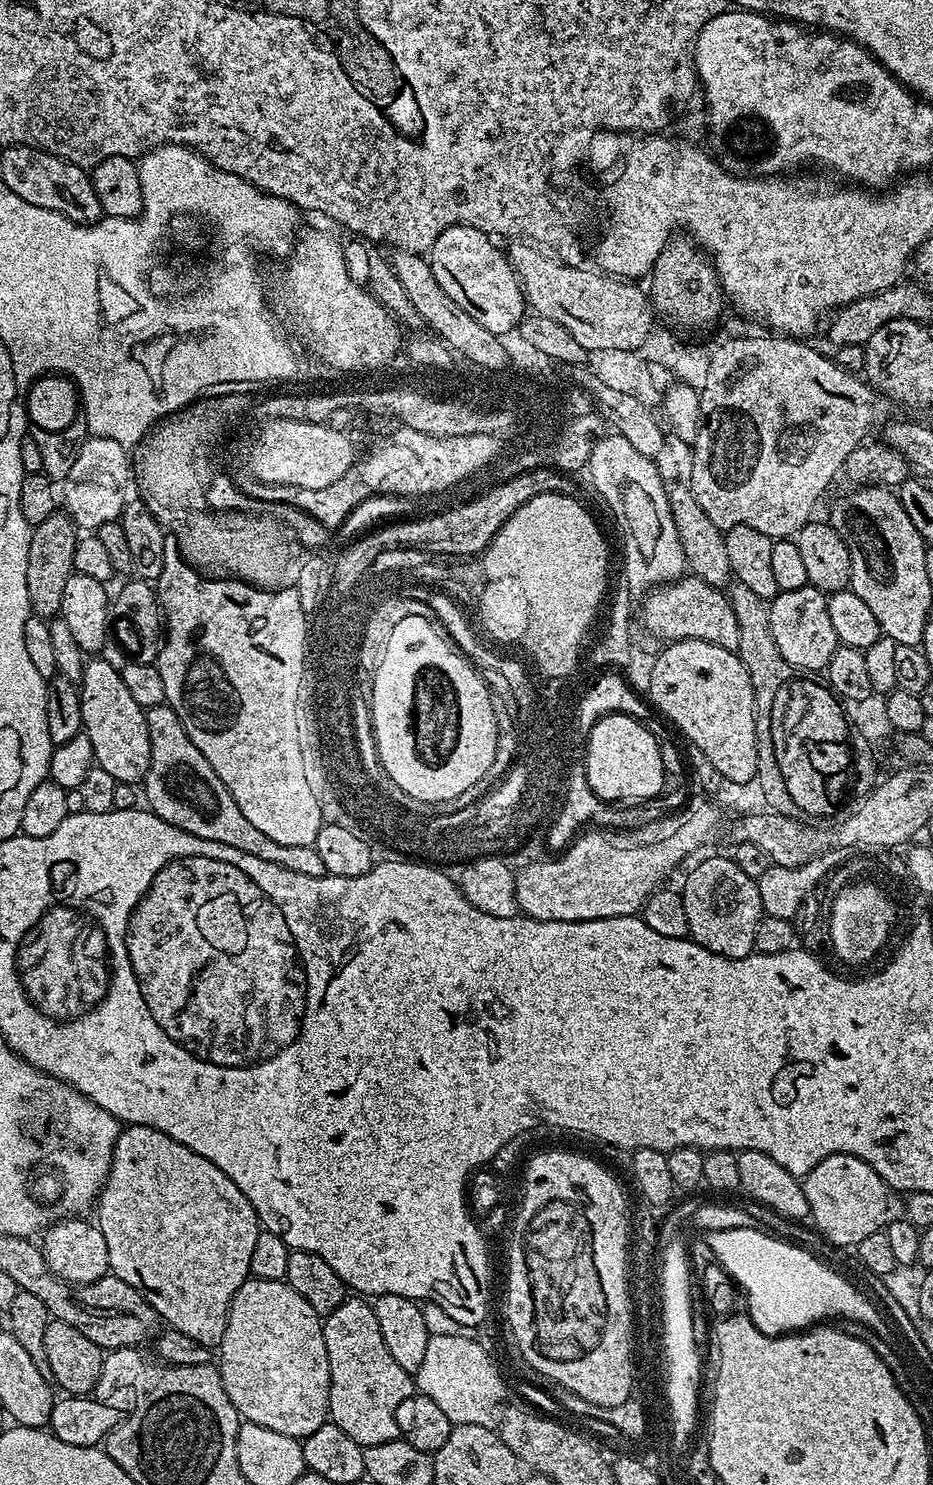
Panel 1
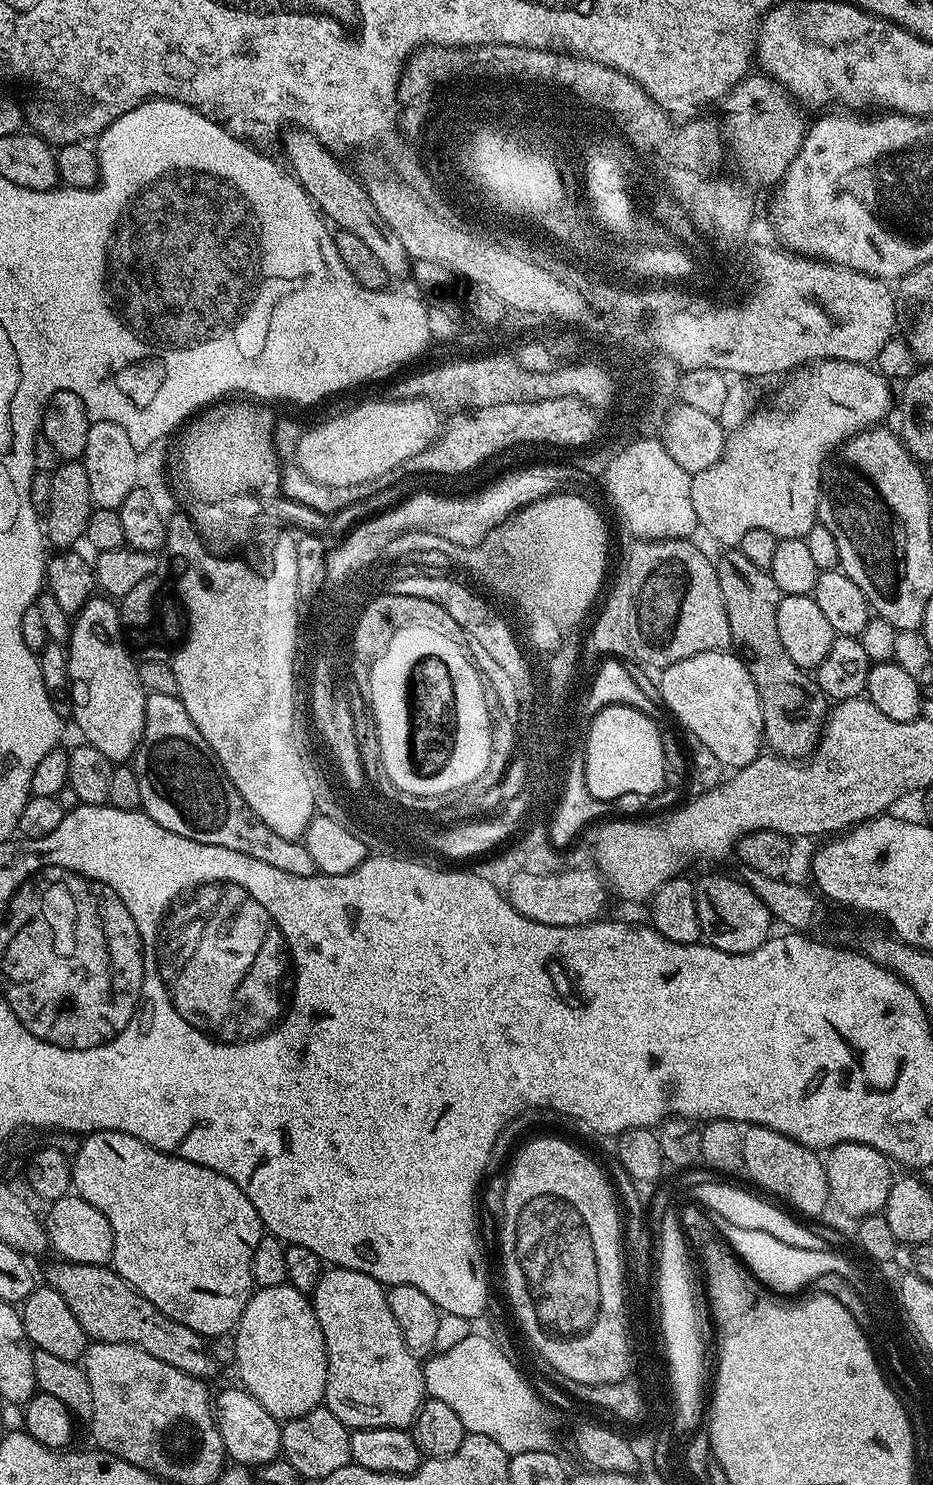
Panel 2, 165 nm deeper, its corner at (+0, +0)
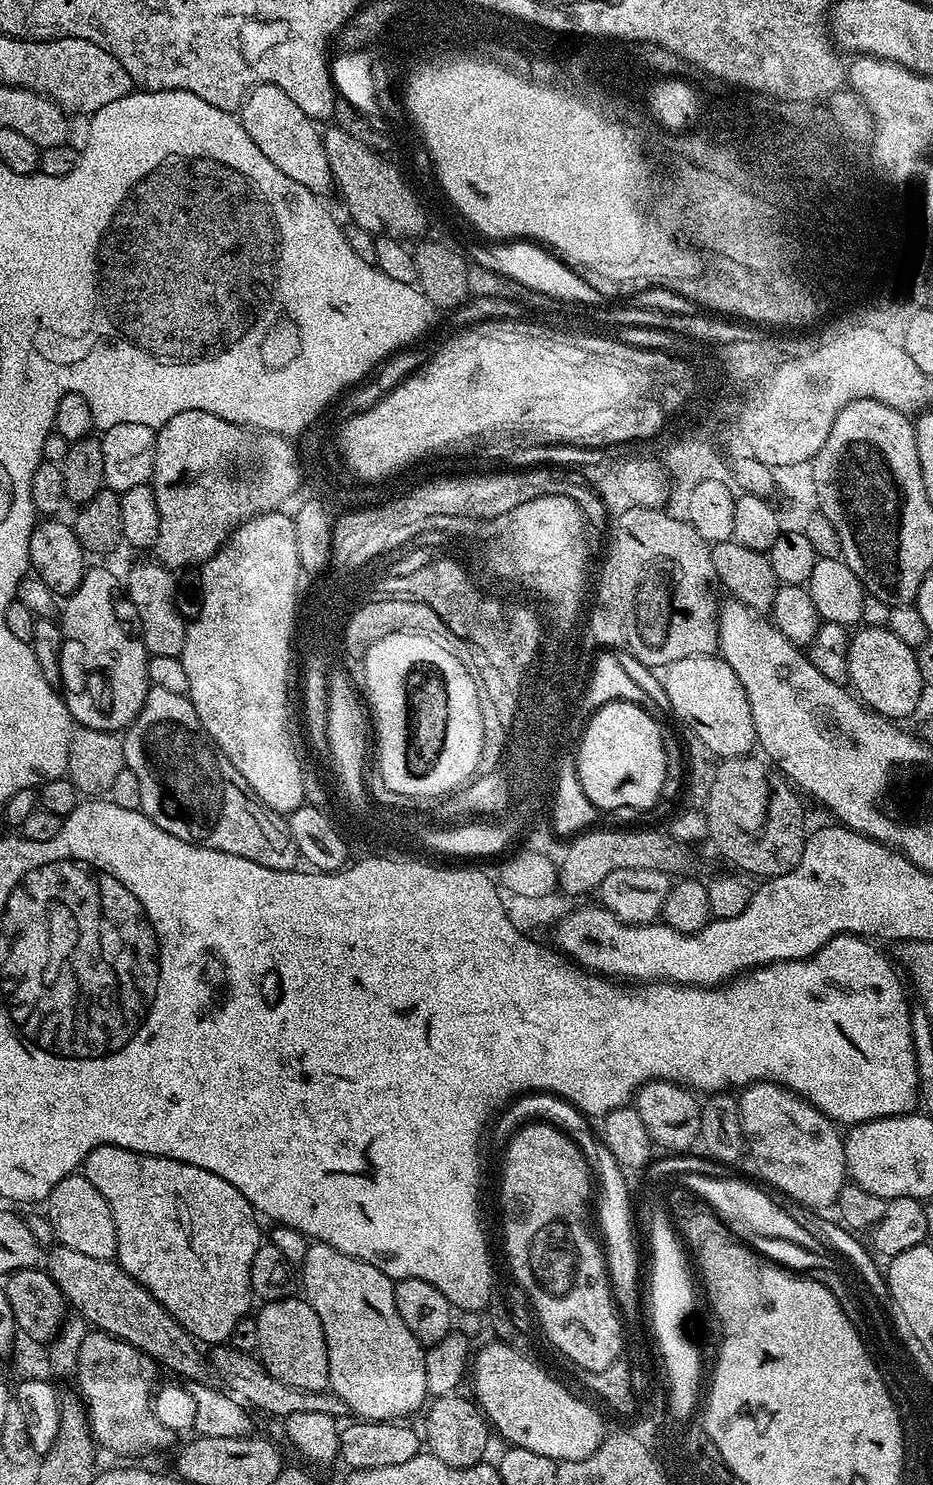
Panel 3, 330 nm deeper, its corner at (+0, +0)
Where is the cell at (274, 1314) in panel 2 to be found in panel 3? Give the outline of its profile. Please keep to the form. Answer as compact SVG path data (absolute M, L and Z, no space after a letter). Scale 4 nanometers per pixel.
M303 1298L270 1300L263 1305L260 1313L255 1313L257 1324L258 1358L266 1370L278 1382L294 1386L298 1390L323 1392L328 1388L328 1355L326 1338L318 1314Z

